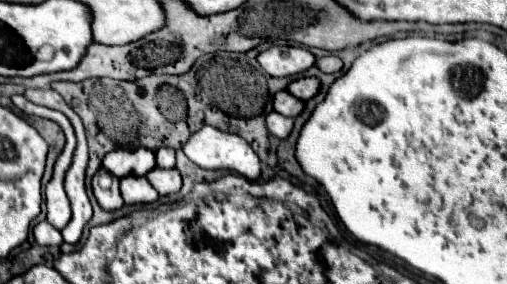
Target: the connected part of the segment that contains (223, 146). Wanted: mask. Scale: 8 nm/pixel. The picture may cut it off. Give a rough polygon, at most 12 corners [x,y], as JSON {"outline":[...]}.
{"outline":[[206,125],[182,151],[202,169],[250,181],[260,159],[240,135]]}

